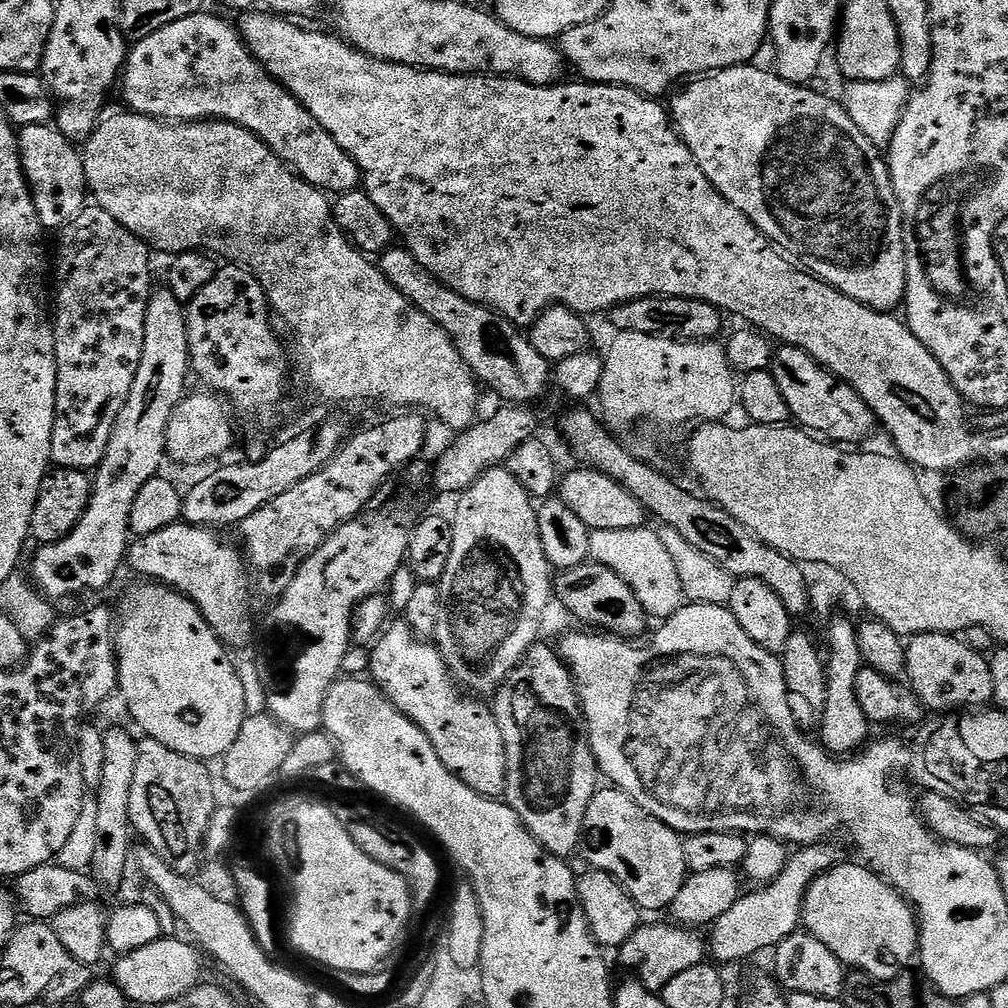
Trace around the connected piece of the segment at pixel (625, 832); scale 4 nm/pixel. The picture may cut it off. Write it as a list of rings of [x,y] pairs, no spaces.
[[[615,786],[601,787],[586,806],[584,819],[584,835],[582,837],[582,856],[587,860],[589,869],[610,874],[628,891],[630,898],[643,910],[660,912],[671,909],[674,898],[678,898],[678,890],[682,890],[684,881],[688,879],[688,863],[684,849],[684,836],[666,826],[658,818],[654,818],[634,798],[620,791]]]

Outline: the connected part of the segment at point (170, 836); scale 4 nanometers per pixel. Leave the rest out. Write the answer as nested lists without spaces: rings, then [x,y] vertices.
[[[141,739],[138,744],[138,766],[134,770],[134,786],[130,786],[130,818],[137,837],[158,854],[178,874],[192,876],[195,868],[202,864],[204,835],[210,826],[212,816],[216,813],[216,784],[208,773],[209,765],[203,760],[170,750],[157,740]]]

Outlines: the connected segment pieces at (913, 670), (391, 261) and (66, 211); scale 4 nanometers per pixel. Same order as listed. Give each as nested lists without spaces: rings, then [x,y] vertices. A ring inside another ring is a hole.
[[[924,632],[907,641],[904,654],[907,683],[916,696],[924,703],[925,709],[936,714],[947,714],[953,710],[980,710],[991,705],[994,700],[994,678],[992,665],[987,655],[975,652],[968,644],[963,644],[961,637],[946,632]]]
[[[393,246],[380,253],[378,267],[380,273],[412,305],[418,310],[422,310],[422,314],[426,314],[434,322],[438,322],[438,326],[442,326],[442,330],[446,330],[446,334],[452,337],[458,354],[462,354],[462,358],[473,376],[485,389],[493,388],[504,399],[501,401],[511,402],[516,406],[528,406],[536,402],[532,400],[538,399],[547,390],[548,384],[550,388],[549,360],[542,358],[542,354],[538,354],[538,350],[534,350],[534,346],[528,341],[527,335],[517,328],[515,324],[508,321],[505,316],[501,316],[499,312],[493,309],[484,308],[480,304],[470,302],[466,298],[462,298],[462,294],[447,288],[437,276],[430,274],[430,270],[426,270],[426,266],[422,266],[422,262],[418,262],[418,258],[414,258],[412,252],[409,252],[403,246]]]
[[[31,124],[20,128],[20,161],[38,218],[45,230],[65,228],[90,204],[86,170],[81,149],[60,133],[60,129],[47,124]]]

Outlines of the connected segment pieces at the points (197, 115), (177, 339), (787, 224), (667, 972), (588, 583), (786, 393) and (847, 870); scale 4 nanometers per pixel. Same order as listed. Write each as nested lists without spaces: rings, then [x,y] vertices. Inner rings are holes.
[[[208,10],[195,12],[193,16],[182,18],[154,30],[154,34],[144,36],[131,45],[128,62],[122,73],[124,100],[133,112],[144,116],[153,116],[156,120],[169,122],[191,122],[193,120],[225,120],[231,124],[250,130],[261,140],[279,160],[283,160],[297,176],[308,184],[313,184],[325,194],[355,192],[361,187],[362,173],[360,168],[334,142],[334,138],[294,98],[285,90],[268,71],[252,56],[251,50],[244,45],[240,29],[235,23],[223,20],[220,16],[211,16]]]
[[[167,286],[155,289],[146,308],[146,338],[142,342],[142,362],[138,362],[138,374],[134,374],[134,386],[130,390],[130,398],[126,406],[122,406],[122,414],[118,414],[118,422],[114,426],[114,434],[110,438],[110,446],[106,446],[106,454],[100,467],[95,469],[92,497],[88,508],[82,514],[78,526],[65,540],[57,544],[45,544],[39,550],[36,561],[32,564],[31,579],[49,602],[68,600],[71,596],[84,596],[87,592],[100,592],[116,576],[120,563],[125,563],[130,551],[130,510],[134,510],[134,498],[142,491],[142,486],[156,476],[161,475],[166,453],[168,451],[168,427],[174,410],[186,395],[184,387],[190,377],[190,361],[188,359],[188,317],[185,305]]]
[[[755,63],[739,64],[733,68],[724,68],[721,72],[701,75],[685,83],[675,93],[677,96],[672,100],[672,108],[670,104],[670,119],[676,131],[679,132],[681,140],[690,150],[690,154],[694,154],[698,166],[702,166],[702,174],[706,174],[709,182],[730,203],[738,206],[738,210],[742,210],[742,214],[750,218],[752,225],[766,239],[787,253],[793,261],[803,265],[816,279],[824,281],[831,288],[837,288],[843,296],[854,298],[859,304],[865,304],[868,308],[873,308],[875,312],[895,313],[903,305],[908,294],[908,267],[906,266],[902,210],[894,194],[887,159],[882,155],[881,149],[876,148],[874,142],[870,142],[870,138],[866,138],[866,134],[858,130],[858,126],[854,126],[854,118],[846,114],[843,103],[836,101],[835,104],[830,97],[815,92],[815,87],[791,84],[781,76],[777,76],[775,71],[768,69],[767,72],[764,68],[756,67]]]
[[[675,922],[668,924],[641,923],[634,934],[618,950],[620,960],[629,968],[629,973],[638,974],[639,979],[657,994],[663,993],[666,982],[677,974],[690,970],[690,966],[698,966],[706,960],[706,940],[699,931],[683,927]]]
[[[589,562],[560,572],[554,580],[554,596],[574,619],[584,623],[581,625],[595,626],[625,638],[640,638],[644,631],[649,631],[650,617],[642,602],[638,602],[638,594],[634,594],[623,578],[610,570],[610,566]]]
[[[789,344],[777,347],[772,354],[771,374],[782,389],[782,398],[792,411],[792,420],[813,434],[819,434],[841,446],[856,446],[875,428],[878,421],[866,402],[837,376],[827,372],[811,354]]]
[[[841,862],[829,872],[823,872],[809,886],[804,899],[802,924],[849,969],[865,972],[875,980],[892,980],[896,976],[905,975],[907,968],[904,967],[911,960],[913,963],[917,959],[920,947],[920,926],[912,905],[891,884],[884,881],[881,876],[877,876],[871,867],[860,864]]]

